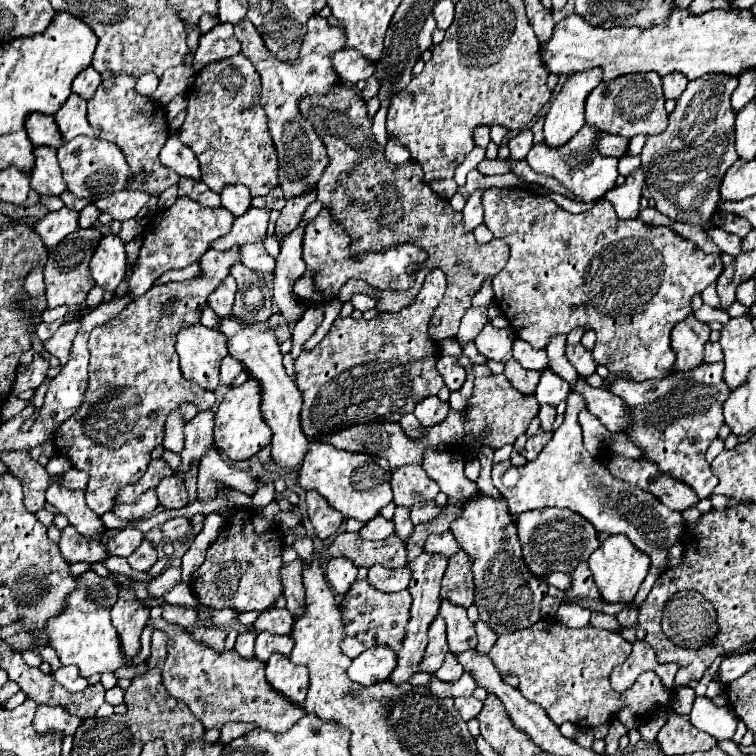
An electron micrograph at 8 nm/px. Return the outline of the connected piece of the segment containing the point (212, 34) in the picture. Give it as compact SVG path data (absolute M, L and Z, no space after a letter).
M217 24L199 40L199 50L193 58L193 70L199 72L207 62L223 60L239 54L239 40L233 34L233 24Z

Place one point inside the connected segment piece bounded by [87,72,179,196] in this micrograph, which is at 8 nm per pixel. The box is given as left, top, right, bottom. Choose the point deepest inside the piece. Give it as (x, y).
(137, 126)

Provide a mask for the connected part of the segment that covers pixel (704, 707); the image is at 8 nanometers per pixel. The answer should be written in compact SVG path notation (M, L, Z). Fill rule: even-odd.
M695 698L693 710L689 714L691 724L701 732L711 734L717 740L731 740L739 718L729 704L715 706L709 698Z

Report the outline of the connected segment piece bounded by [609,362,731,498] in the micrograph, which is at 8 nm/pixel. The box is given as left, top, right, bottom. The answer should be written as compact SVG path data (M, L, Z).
M705 362L687 372L675 372L667 380L647 380L645 384L617 378L611 382L609 392L623 400L631 420L623 432L641 448L643 458L659 464L657 468L663 474L691 486L699 498L709 498L717 478L705 460L705 452L725 422L723 402L731 394L727 384L723 384L723 362Z

